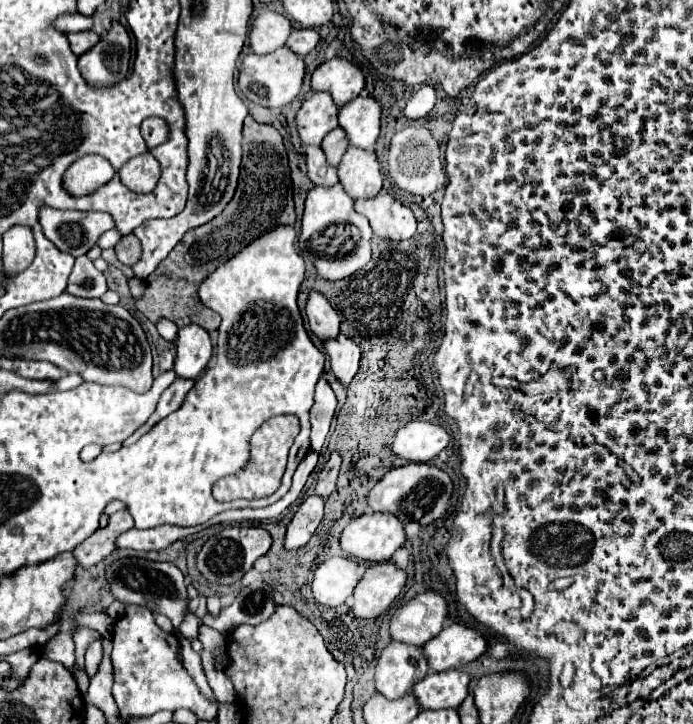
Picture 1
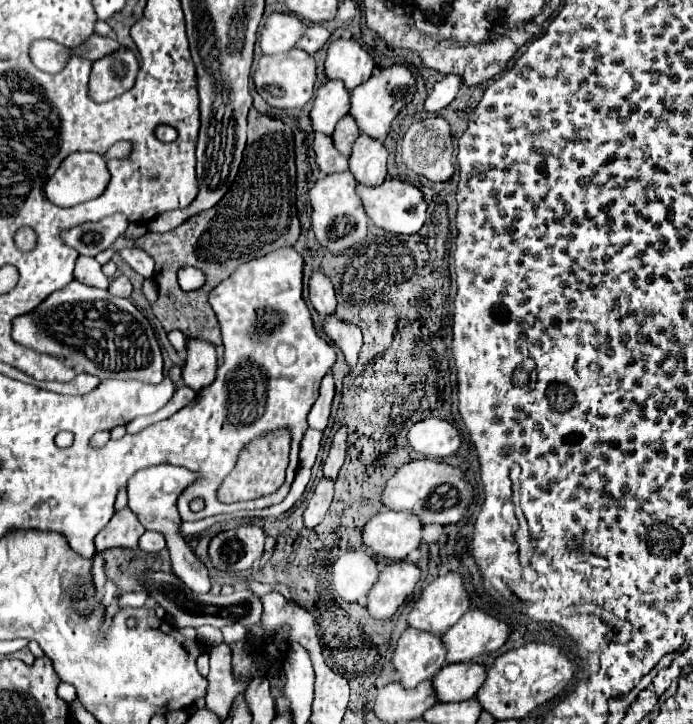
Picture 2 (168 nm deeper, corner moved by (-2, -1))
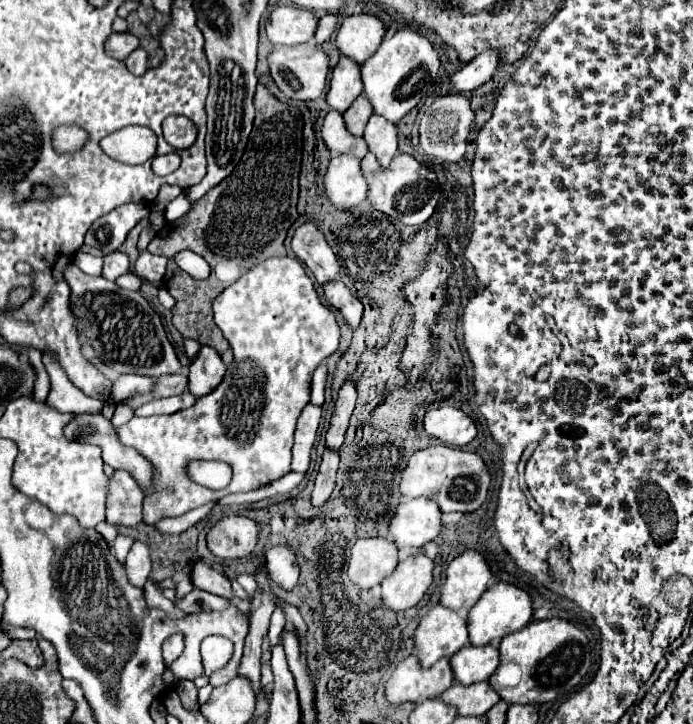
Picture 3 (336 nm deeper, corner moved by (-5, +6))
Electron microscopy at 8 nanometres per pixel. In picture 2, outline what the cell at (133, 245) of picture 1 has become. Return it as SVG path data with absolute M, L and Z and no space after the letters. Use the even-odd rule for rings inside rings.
M249 110L249 138L243 152L239 174L217 206L187 218L169 234L141 236L135 246L147 250L155 260L155 282L159 298L153 304L153 314L167 332L181 330L187 338L221 344L219 322L209 306L209 292L229 278L235 268L253 258L261 258L273 250L293 246L299 238L299 220L295 208L295 140L291 128L277 118ZM195 266L205 272L207 282L197 292L183 292L177 284L177 270Z

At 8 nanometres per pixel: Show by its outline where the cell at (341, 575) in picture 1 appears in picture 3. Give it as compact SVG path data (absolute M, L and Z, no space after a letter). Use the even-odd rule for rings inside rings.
M374 537L374 539L358 539L352 547L348 577L356 587L372 589L380 585L380 581L396 569L398 549L390 539Z

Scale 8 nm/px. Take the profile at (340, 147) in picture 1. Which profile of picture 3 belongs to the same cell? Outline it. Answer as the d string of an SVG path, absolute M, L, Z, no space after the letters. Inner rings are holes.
M362 95L350 105L350 109L344 113L344 123L346 123L346 129L356 135L356 137L362 137L364 133L364 127L368 123L372 115L372 107L368 103L368 99L362 99Z

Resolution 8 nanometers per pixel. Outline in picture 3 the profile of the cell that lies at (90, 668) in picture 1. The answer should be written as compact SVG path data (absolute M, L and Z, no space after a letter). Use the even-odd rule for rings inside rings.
M118 535L118 537L116 537L116 541L114 541L114 551L116 551L116 559L118 559L120 563L126 561L126 555L128 555L132 543L134 543L134 539L128 537L128 535Z

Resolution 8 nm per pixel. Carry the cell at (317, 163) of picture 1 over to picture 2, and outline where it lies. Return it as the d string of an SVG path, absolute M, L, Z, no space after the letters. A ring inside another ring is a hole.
M315 134L313 150L317 154L317 166L323 174L343 172L349 168L349 156L343 156L339 150L335 150L331 136Z

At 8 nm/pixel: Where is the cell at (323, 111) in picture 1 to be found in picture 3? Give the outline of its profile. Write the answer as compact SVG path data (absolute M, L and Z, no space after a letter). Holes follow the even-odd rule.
M342 55L338 65L332 71L330 89L326 93L326 103L330 105L330 109L344 113L360 93L362 93L360 67L358 63L352 63L352 59Z

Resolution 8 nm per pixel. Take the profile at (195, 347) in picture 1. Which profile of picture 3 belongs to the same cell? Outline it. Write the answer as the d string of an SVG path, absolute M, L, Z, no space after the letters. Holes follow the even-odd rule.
M208 345L200 347L196 359L190 365L188 391L196 397L202 397L208 391L214 391L220 385L224 371L226 371L226 365L220 359L218 351L214 347L208 347Z

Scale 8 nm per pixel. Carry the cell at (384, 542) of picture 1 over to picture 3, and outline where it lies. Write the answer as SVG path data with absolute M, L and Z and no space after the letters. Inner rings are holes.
M418 497L402 501L390 517L390 523L396 525L388 525L388 533L398 549L422 547L442 531L440 515L432 499Z

